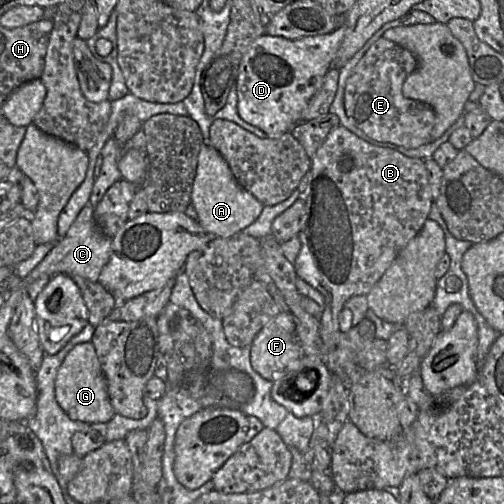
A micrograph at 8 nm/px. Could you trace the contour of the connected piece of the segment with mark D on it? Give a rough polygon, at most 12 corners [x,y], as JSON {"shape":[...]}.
{"shape":[[263,35],[238,114],[277,138],[300,122],[344,39]]}

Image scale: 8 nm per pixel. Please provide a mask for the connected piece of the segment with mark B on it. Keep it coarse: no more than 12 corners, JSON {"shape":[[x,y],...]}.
{"shape":[[340,124],[311,158],[297,276],[370,292],[434,200],[423,159]]}

